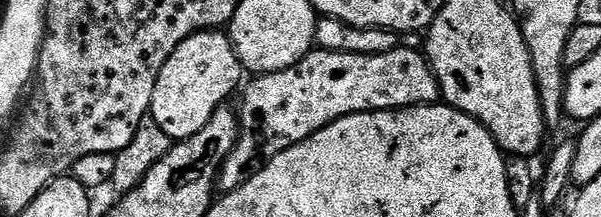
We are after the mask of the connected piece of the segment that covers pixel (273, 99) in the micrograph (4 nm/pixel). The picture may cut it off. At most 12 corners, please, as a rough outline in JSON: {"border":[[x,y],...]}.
{"border":[[420,51],[309,52],[252,77],[216,187],[356,112],[436,104]]}

